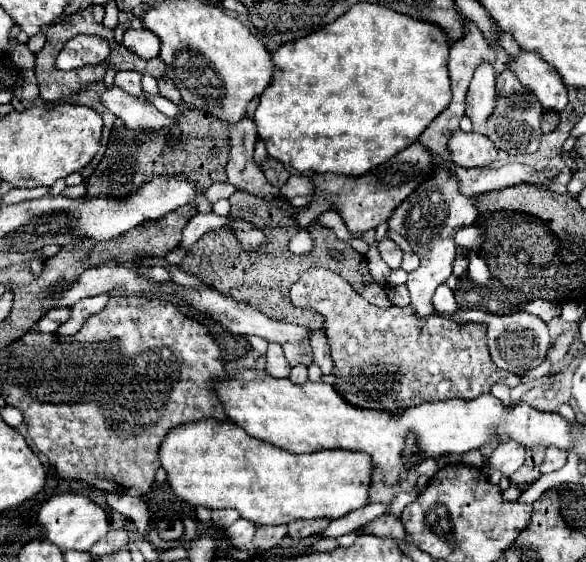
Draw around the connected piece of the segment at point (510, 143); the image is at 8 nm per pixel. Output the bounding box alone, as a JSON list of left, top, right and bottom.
[487,70,543,156]

